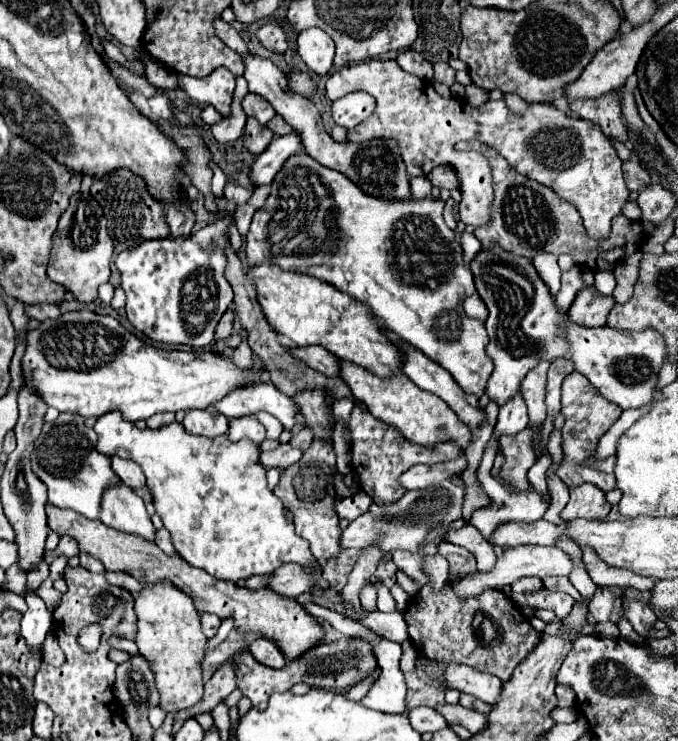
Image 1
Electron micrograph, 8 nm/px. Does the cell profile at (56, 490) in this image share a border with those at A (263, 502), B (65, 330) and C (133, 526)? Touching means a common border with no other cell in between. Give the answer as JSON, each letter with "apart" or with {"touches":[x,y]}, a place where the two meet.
{"A":{"touches":[96,442]},"B":{"touches":[73,412]},"C":{"touches":[102,496]}}

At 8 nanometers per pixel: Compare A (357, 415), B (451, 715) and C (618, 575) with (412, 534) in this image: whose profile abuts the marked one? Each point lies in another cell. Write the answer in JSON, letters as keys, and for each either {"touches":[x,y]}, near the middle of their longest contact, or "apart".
{"A":{"touches":[392,502]},"B":"apart","C":"apart"}

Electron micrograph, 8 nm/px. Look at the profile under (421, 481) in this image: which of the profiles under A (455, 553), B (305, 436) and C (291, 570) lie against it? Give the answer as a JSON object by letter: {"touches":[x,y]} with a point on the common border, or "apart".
{"A":"apart","B":"apart","C":"apart"}

